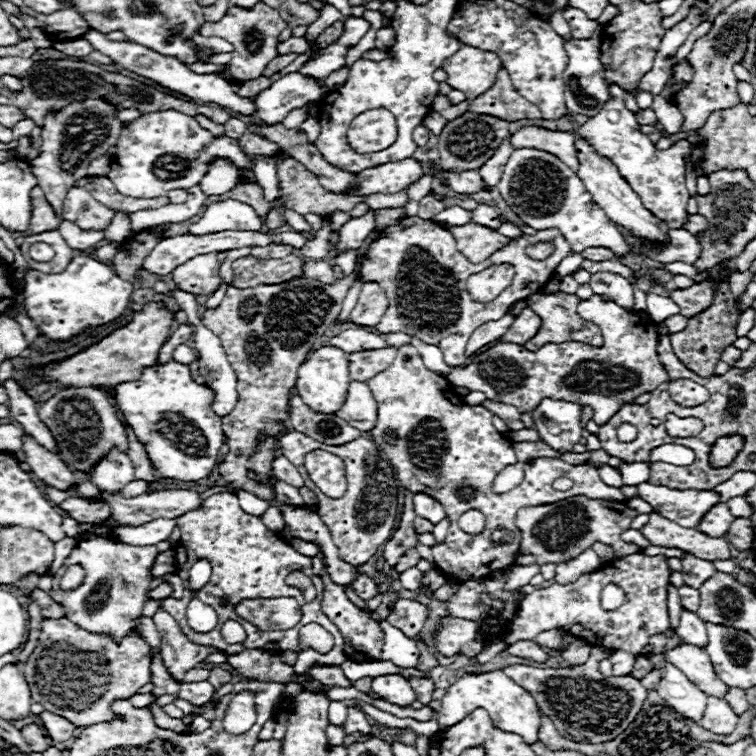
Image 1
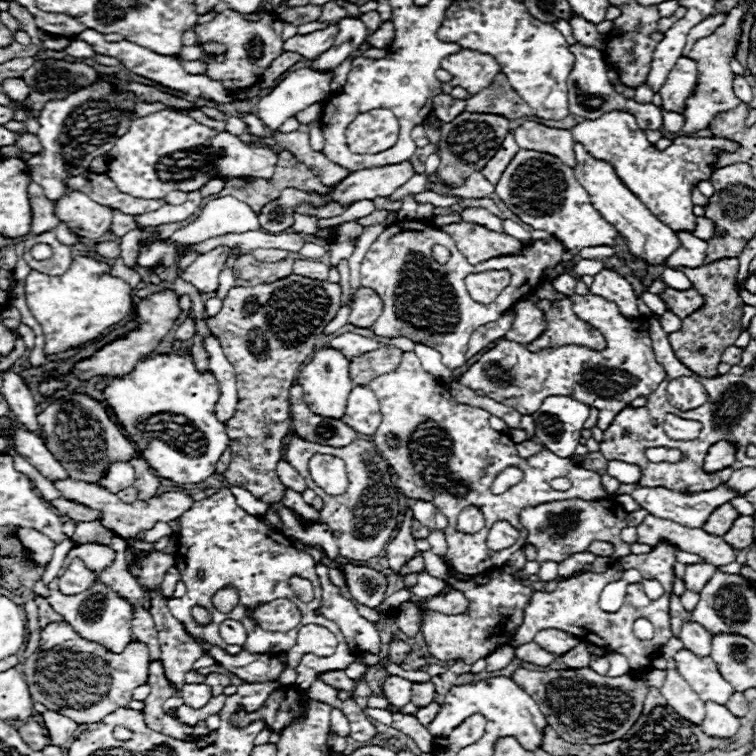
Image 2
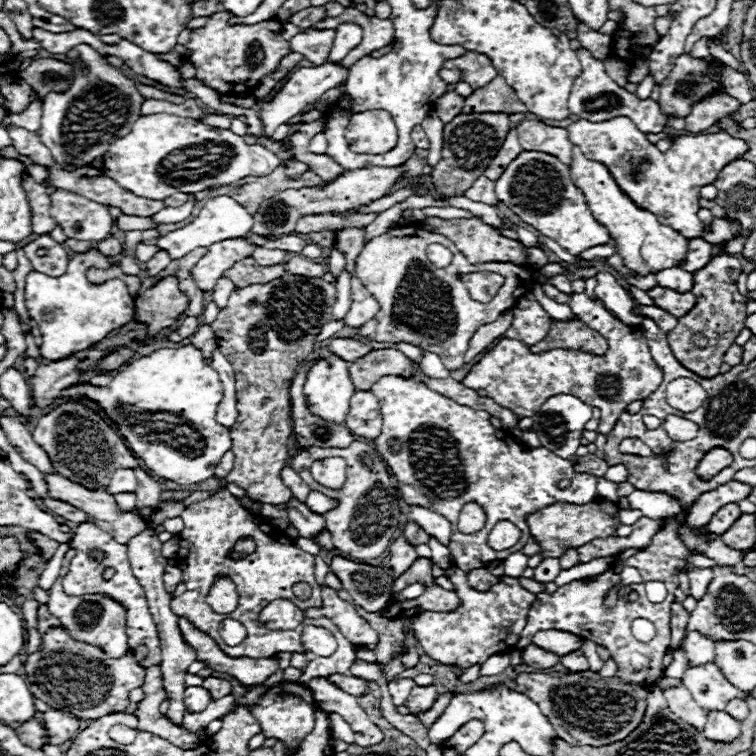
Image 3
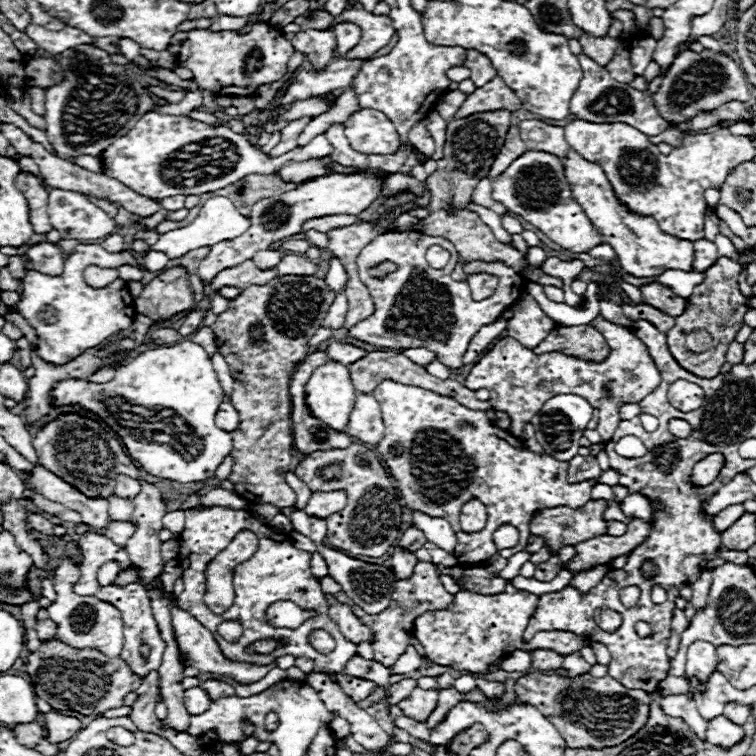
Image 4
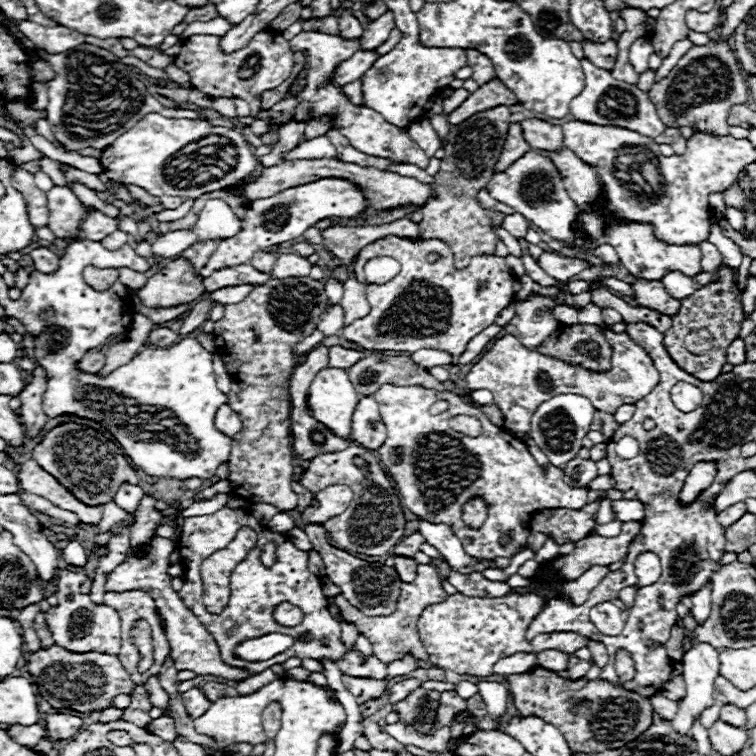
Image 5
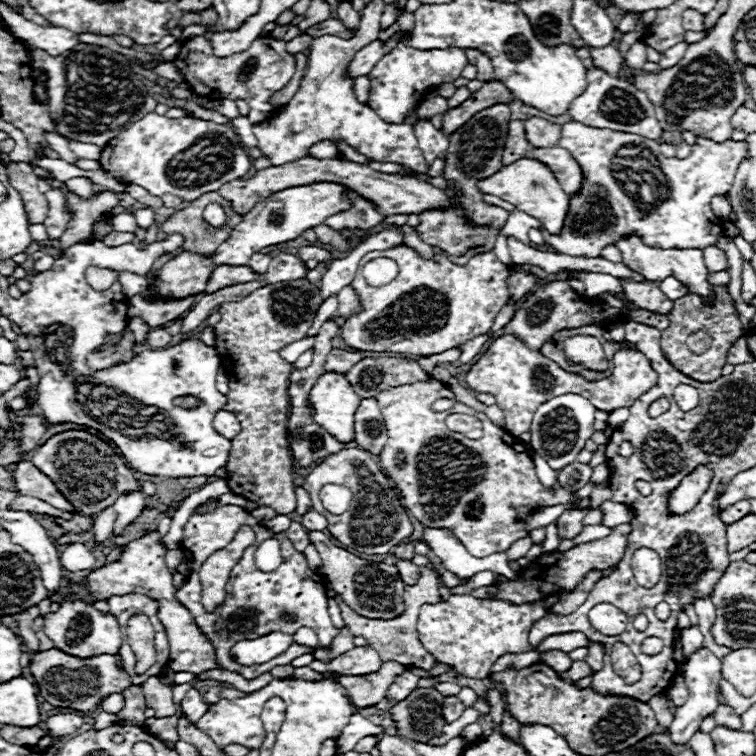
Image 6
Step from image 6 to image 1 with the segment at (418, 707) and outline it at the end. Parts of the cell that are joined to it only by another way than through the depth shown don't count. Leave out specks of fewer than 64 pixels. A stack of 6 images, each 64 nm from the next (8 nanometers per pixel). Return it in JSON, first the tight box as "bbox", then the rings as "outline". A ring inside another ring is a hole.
{"bbox":[410,678,434,704],"outline":[[[410,678],[412,690],[416,692],[416,700],[422,704],[430,704],[432,692],[434,692],[434,682],[430,678]]]}

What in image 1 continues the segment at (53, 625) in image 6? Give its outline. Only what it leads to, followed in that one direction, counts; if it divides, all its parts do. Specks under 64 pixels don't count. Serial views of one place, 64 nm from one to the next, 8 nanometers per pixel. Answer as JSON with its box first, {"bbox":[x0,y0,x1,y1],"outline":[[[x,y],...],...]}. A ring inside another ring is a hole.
{"bbox":[50,538,158,642],"outline":[[[88,538],[80,540],[64,566],[56,572],[50,588],[52,600],[56,600],[64,608],[64,616],[78,624],[80,628],[94,634],[110,634],[116,642],[120,642],[128,632],[132,632],[134,622],[142,614],[146,590],[152,582],[150,568],[158,556],[156,546],[130,546],[122,544],[116,538]],[[80,564],[86,570],[84,584],[72,592],[60,590],[60,576],[68,570],[68,566]]]}

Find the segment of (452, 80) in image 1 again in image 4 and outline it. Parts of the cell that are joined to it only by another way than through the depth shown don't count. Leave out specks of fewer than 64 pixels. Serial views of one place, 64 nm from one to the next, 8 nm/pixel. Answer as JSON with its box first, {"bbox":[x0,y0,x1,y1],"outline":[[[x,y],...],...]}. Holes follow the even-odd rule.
{"bbox":[464,50,496,88],"outline":[[[468,50],[464,66],[470,68],[470,72],[472,72],[472,74],[470,74],[470,80],[472,80],[478,88],[484,86],[486,82],[490,82],[490,80],[496,76],[496,70],[492,68],[490,60],[488,60],[484,54],[476,52],[476,50]]]}

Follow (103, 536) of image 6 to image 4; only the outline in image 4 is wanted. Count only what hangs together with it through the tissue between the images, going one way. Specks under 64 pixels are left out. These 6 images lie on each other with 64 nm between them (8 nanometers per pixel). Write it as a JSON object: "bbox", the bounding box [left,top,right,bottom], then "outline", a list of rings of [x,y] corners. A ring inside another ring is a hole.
{"bbox":[108,496,134,520],"outline":[[[110,496],[108,498],[108,514],[112,516],[112,520],[130,520],[132,516],[132,510],[134,510],[134,504],[132,502],[126,502],[126,500],[120,500],[116,496]]]}

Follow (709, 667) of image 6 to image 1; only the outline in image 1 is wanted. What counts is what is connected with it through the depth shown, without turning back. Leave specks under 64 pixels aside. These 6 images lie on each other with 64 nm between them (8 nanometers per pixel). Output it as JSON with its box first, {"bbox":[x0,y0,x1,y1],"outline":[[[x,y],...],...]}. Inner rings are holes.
{"bbox":[676,610,708,648],"outline":[[[684,610],[680,616],[680,626],[676,630],[676,634],[688,642],[688,644],[696,644],[700,648],[706,648],[708,644],[708,632],[706,632],[706,624],[694,614]]]}

